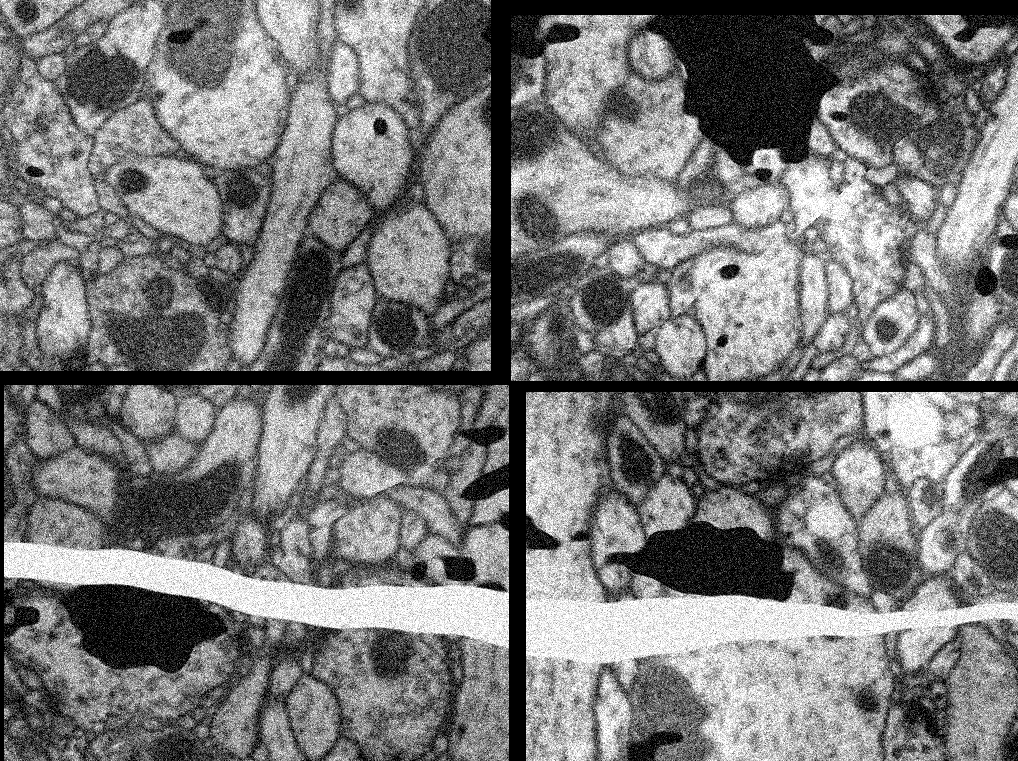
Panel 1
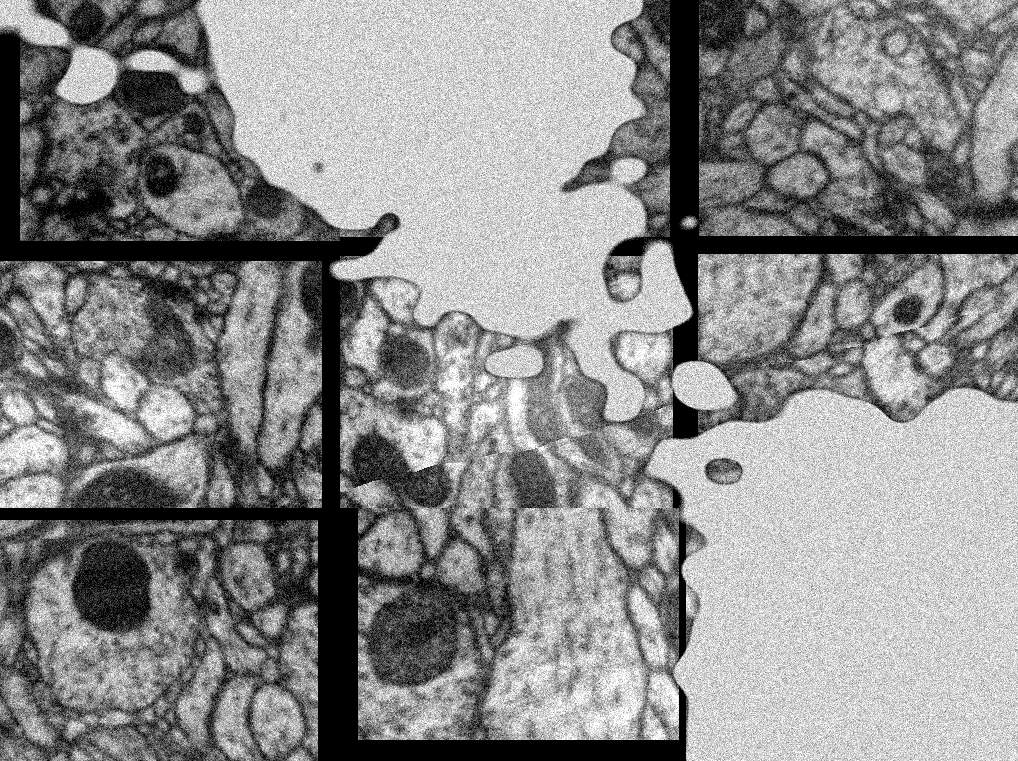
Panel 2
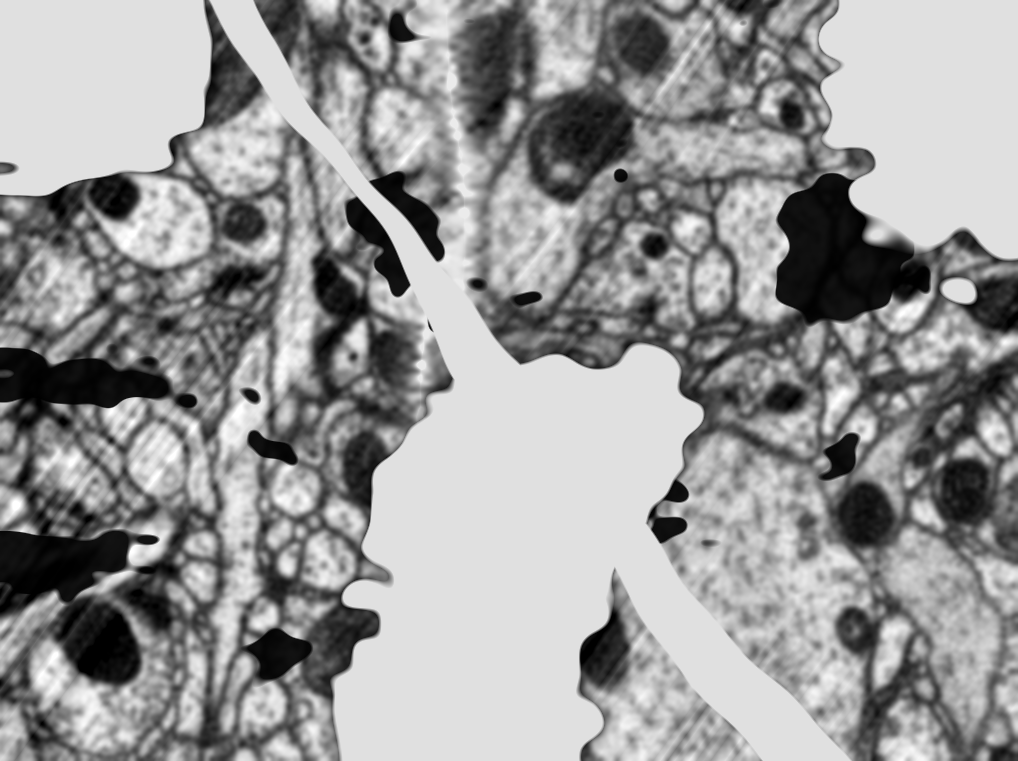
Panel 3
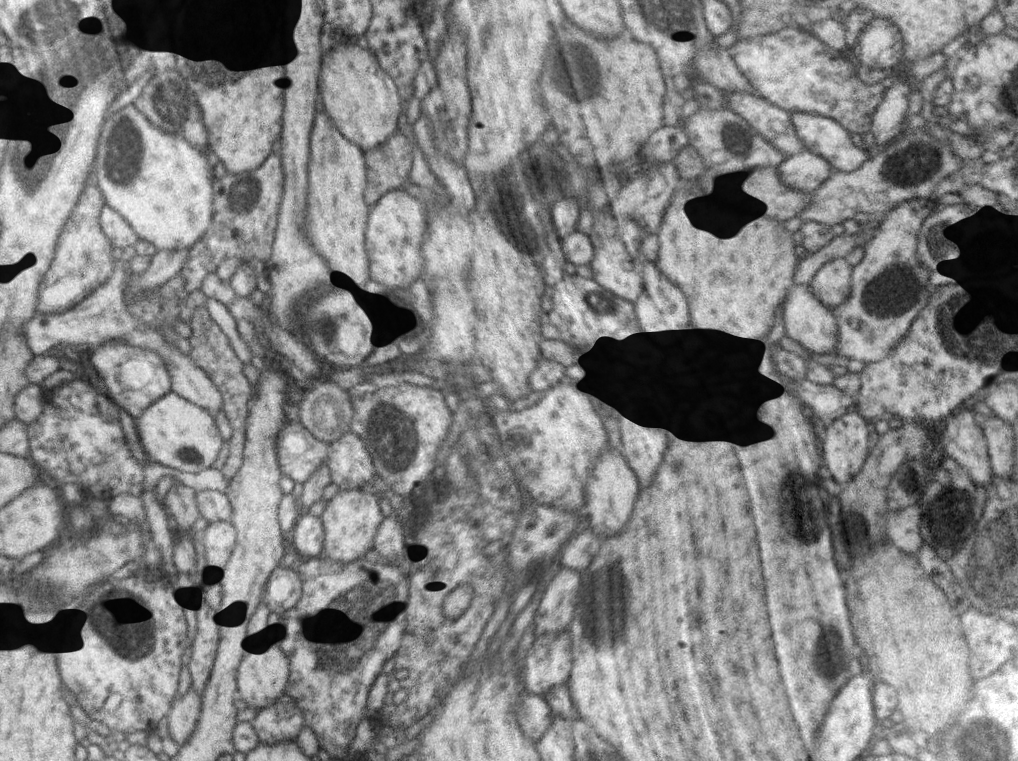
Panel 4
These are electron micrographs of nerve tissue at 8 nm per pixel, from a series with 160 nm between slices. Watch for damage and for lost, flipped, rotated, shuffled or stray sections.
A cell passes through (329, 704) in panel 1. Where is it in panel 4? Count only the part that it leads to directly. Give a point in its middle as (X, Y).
(263, 676)

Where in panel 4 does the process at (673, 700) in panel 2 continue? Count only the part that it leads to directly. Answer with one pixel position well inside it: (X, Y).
(548, 665)

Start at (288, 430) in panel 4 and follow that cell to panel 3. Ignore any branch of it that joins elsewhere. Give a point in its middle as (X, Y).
(294, 490)

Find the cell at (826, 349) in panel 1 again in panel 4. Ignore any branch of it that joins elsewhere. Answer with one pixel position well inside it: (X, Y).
(832, 284)

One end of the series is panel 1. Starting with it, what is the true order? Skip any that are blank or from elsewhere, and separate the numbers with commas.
1, 2, 3, 4

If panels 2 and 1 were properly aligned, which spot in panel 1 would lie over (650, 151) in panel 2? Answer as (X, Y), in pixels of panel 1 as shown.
(667, 152)

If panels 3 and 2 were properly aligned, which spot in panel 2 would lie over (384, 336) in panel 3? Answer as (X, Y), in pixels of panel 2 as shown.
(384, 326)

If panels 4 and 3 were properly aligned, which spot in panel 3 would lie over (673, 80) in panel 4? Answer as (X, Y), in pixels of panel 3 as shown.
(728, 39)

